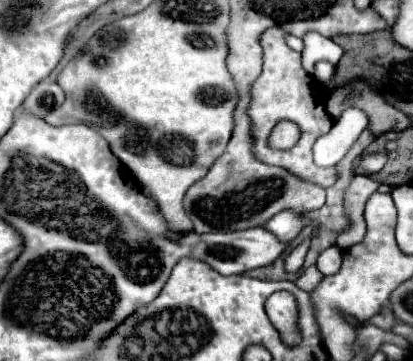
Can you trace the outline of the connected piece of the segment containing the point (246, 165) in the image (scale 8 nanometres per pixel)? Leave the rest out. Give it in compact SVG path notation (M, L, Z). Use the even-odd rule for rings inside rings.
M250 121L244 141L230 141L224 155L218 157L210 171L196 181L184 195L184 211L194 223L196 233L236 231L250 227L264 227L276 213L292 209L296 213L310 213L324 205L326 191L318 185L304 183L282 167L270 167L252 155Z

